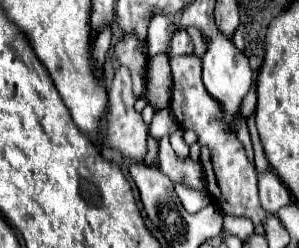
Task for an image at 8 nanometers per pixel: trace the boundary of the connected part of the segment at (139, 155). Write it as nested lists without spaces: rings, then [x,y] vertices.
[[[117,68],[115,78],[109,86],[109,112],[107,112],[107,132],[105,132],[105,142],[115,148],[125,160],[131,164],[143,164],[147,156],[147,138],[149,138],[149,126],[141,118],[141,114],[135,112],[135,94],[133,94],[133,84],[131,84],[131,70],[129,68]]]

